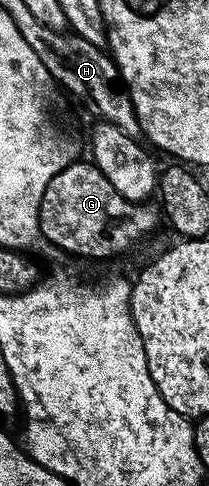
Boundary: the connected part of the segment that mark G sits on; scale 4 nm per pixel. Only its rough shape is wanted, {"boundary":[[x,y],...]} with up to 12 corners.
{"boundary":[[91,161],[46,185],[40,233],[60,251],[108,259],[156,227]]}

